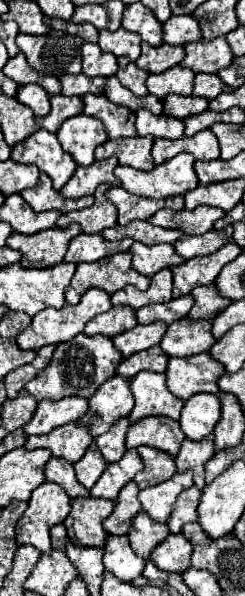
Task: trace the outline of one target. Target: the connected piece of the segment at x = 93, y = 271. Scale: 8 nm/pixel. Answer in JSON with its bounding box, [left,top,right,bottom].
[65,252,151,304]

